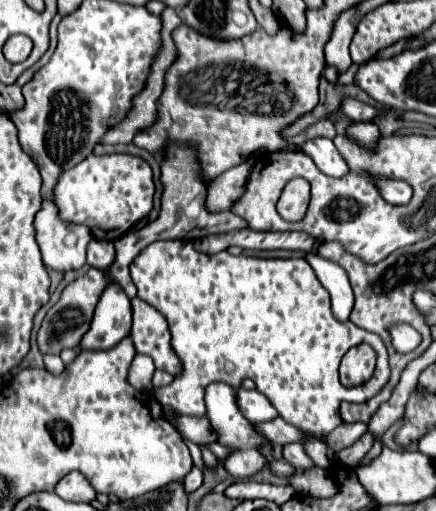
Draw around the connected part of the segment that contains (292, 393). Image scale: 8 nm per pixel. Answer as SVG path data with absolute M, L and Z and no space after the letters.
M160 240L146 246L134 258L130 264L130 276L138 288L138 298L154 306L168 320L172 348L176 356L180 356L180 374L174 376L172 384L158 388L156 398L162 406L170 406L178 414L206 414L206 384L226 382L232 388L240 388L244 378L252 378L256 388L268 396L288 424L318 438L328 436L340 424L338 406L346 392L339 380L340 360L352 346L366 342L378 354L376 378L382 378L382 386L376 386L376 390L366 394L376 396L390 380L388 352L380 336L370 334L352 322L338 322L334 318L330 310L330 296L304 258L252 258L226 251L202 254L195 250L192 240Z

